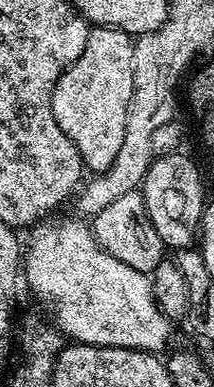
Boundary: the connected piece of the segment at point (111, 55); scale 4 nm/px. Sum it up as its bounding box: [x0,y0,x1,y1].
[52,27,134,175]

